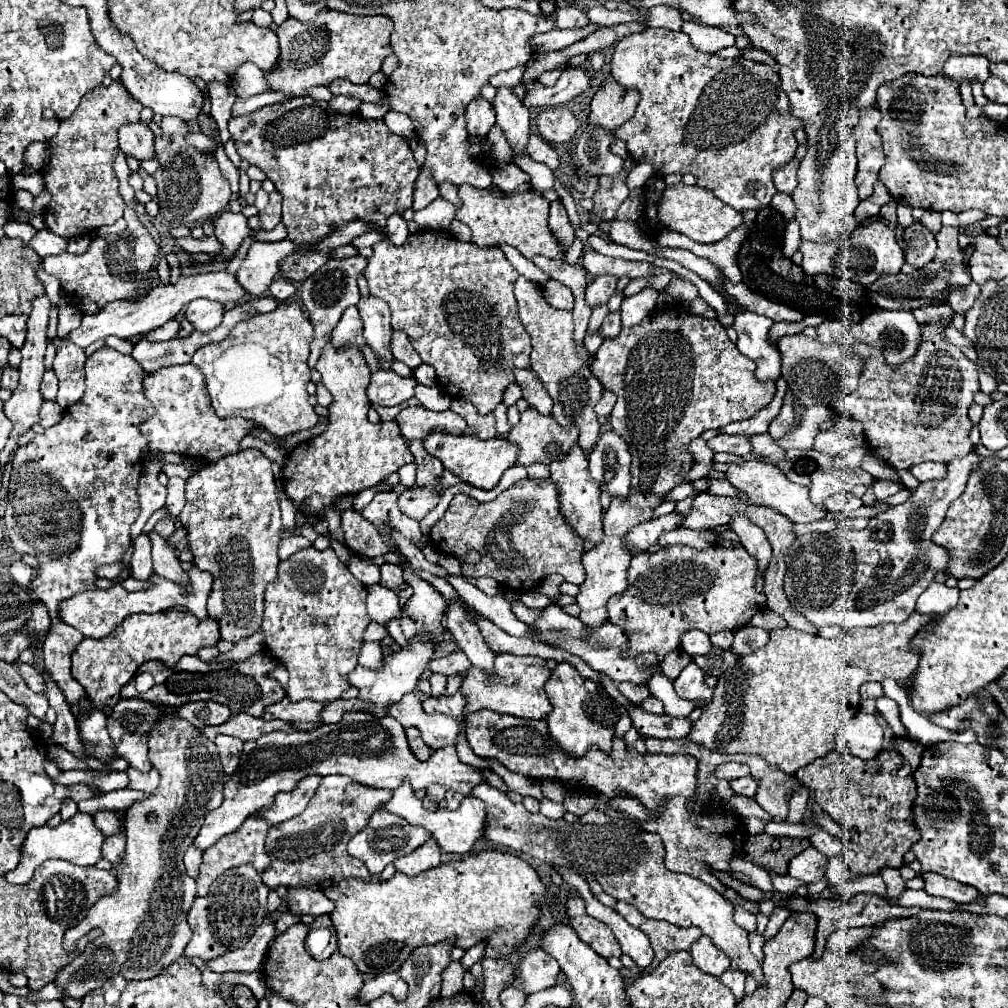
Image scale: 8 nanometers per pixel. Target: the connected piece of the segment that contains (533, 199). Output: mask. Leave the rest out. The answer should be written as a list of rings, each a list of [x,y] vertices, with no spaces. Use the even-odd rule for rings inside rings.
[[[460,187],[460,209],[456,211],[456,219],[466,223],[472,229],[472,243],[478,247],[484,245],[512,245],[524,257],[532,259],[534,255],[544,255],[550,259],[564,257],[558,241],[548,229],[548,215],[550,203],[548,199],[528,193],[512,193],[506,195],[500,189],[476,189],[476,187]]]

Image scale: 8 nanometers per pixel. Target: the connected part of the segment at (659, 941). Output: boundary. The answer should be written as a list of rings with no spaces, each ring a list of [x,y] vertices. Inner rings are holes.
[[[618,901],[618,905],[614,909],[630,925],[638,927],[640,931],[644,931],[648,935],[648,939],[652,943],[652,949],[654,949],[654,961],[646,971],[656,969],[656,965],[660,961],[664,961],[674,951],[688,951],[692,947],[692,943],[696,939],[700,939],[700,929],[698,927],[684,929],[684,927],[676,927],[676,925],[670,925],[670,923],[664,923],[664,921],[648,919],[636,907],[632,907],[632,905],[624,903],[624,901]]]

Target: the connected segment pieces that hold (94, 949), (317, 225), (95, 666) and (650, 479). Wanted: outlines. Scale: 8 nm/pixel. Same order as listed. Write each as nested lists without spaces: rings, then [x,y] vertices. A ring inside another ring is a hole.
[[[176,715],[164,717],[148,735],[150,743],[150,761],[160,771],[160,785],[152,793],[150,799],[138,801],[128,809],[128,815],[124,819],[126,823],[126,857],[124,863],[116,869],[118,889],[106,897],[100,899],[96,905],[90,907],[84,921],[70,927],[66,931],[66,945],[72,947],[80,937],[84,937],[92,927],[100,927],[104,933],[94,939],[86,951],[78,957],[74,957],[76,967],[64,967],[58,971],[54,985],[64,991],[64,997],[82,999],[88,991],[102,987],[106,979],[112,975],[122,975],[124,979],[150,979],[156,977],[162,969],[172,965],[186,949],[192,931],[186,923],[186,915],[190,911],[190,905],[196,897],[196,881],[186,875],[184,871],[184,851],[192,845],[194,835],[200,831],[200,825],[204,821],[204,815],[222,803],[222,763],[218,757],[218,749],[212,741],[204,739],[202,733],[190,725],[184,719],[178,719]],[[154,811],[156,821],[148,821],[146,813]]]
[[[292,97],[242,117],[230,117],[228,129],[240,159],[262,169],[282,195],[282,223],[286,225],[288,239],[296,245],[308,247],[306,251],[288,255],[288,259],[282,259],[280,263],[280,273],[294,283],[308,279],[318,267],[332,259],[332,253],[320,255],[320,251],[316,251],[316,243],[320,243],[324,235],[332,235],[336,227],[344,227],[344,223],[350,223],[352,219],[368,219],[370,223],[376,223],[376,231],[382,231],[388,217],[402,215],[412,207],[414,181],[420,175],[420,167],[408,141],[400,135],[394,135],[382,119],[362,119],[354,113],[342,115],[330,111],[326,101]]]
[[[160,611],[160,613],[152,613],[152,615],[136,613],[128,619],[124,619],[124,623],[120,623],[116,627],[116,631],[112,631],[112,635],[108,635],[104,639],[84,639],[72,653],[72,675],[84,687],[92,707],[106,711],[106,715],[112,715],[114,705],[120,701],[120,689],[136,675],[136,671],[144,663],[158,661],[158,663],[164,663],[164,667],[174,667],[182,655],[196,655],[202,647],[216,645],[218,641],[220,641],[218,621],[212,617],[200,621],[192,613],[178,613],[178,611]]]
[[[668,305],[660,311],[652,311],[632,329],[622,329],[616,339],[604,339],[596,355],[592,357],[592,373],[602,381],[604,387],[618,395],[618,401],[610,413],[612,431],[626,439],[632,453],[632,491],[624,499],[612,497],[608,511],[604,511],[604,541],[602,545],[586,551],[582,555],[582,565],[586,571],[586,581],[580,585],[576,595],[576,605],[580,607],[578,619],[588,631],[604,625],[608,619],[606,601],[612,595],[624,593],[628,587],[626,569],[630,565],[628,553],[622,549],[624,535],[638,523],[650,519],[652,509],[660,505],[662,497],[682,483],[684,475],[692,467],[692,455],[688,443],[706,429],[720,429],[728,423],[754,417],[762,407],[766,407],[776,393],[772,381],[762,383],[754,377],[756,363],[746,355],[740,355],[738,347],[728,339],[726,329],[718,319],[704,319],[684,311],[682,305]]]

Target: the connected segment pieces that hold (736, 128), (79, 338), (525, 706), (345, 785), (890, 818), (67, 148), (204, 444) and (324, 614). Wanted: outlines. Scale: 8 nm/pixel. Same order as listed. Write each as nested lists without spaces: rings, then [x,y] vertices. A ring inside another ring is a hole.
[[[644,29],[616,43],[610,73],[616,83],[640,93],[634,117],[616,129],[616,137],[626,141],[628,153],[636,163],[650,163],[654,169],[660,169],[658,175],[662,177],[668,173],[690,173],[696,177],[698,187],[712,191],[716,199],[740,213],[770,205],[772,197],[778,193],[772,173],[790,163],[798,147],[794,129],[802,129],[804,125],[792,115],[788,97],[780,87],[780,77],[772,67],[742,57],[722,59],[718,55],[700,53],[682,31]]]
[[[226,271],[180,277],[176,285],[158,285],[146,297],[142,297],[138,301],[114,301],[114,303],[108,303],[106,307],[102,307],[94,315],[84,315],[80,327],[76,331],[72,331],[68,335],[68,339],[70,339],[70,343],[76,343],[78,347],[88,347],[96,339],[104,339],[104,337],[110,337],[110,335],[126,339],[126,337],[132,337],[132,335],[148,333],[152,329],[164,325],[168,319],[176,317],[184,305],[188,305],[190,301],[194,301],[198,297],[212,299],[212,301],[218,301],[218,303],[228,303],[228,301],[238,301],[244,295],[246,293],[238,285],[234,275],[230,275]]]
[[[500,653],[496,663],[496,675],[486,677],[482,671],[476,667],[470,667],[466,673],[462,673],[462,685],[460,691],[464,691],[466,707],[464,713],[474,713],[480,709],[490,709],[496,713],[506,713],[514,717],[524,717],[524,719],[544,719],[552,703],[544,691],[544,685],[550,677],[550,669],[544,659],[534,657],[534,655],[510,655],[510,653]]]
[[[322,777],[310,805],[296,819],[288,819],[270,829],[266,839],[266,851],[272,865],[262,873],[264,883],[270,889],[284,887],[306,887],[306,889],[328,889],[346,879],[372,881],[372,873],[360,863],[360,859],[350,857],[346,843],[356,831],[368,825],[372,813],[380,811],[380,803],[392,797],[390,789],[372,789],[354,783],[348,777]]]
[[[898,739],[894,747],[882,749],[880,757],[872,761],[862,761],[854,755],[832,751],[794,773],[804,787],[814,791],[816,803],[850,835],[848,847],[842,855],[850,873],[870,875],[878,873],[882,867],[900,867],[910,845],[920,839],[910,811],[912,801],[916,799],[916,783],[912,773],[900,777],[898,769],[906,761],[910,763],[912,771],[916,771],[922,751],[924,747],[920,743]]]
[[[112,81],[110,87],[98,85],[88,91],[78,109],[68,119],[60,121],[58,133],[48,141],[50,163],[44,169],[44,183],[52,195],[44,211],[44,223],[52,233],[72,239],[96,227],[110,225],[124,215],[126,203],[118,193],[118,179],[114,173],[114,159],[120,151],[118,129],[124,123],[136,123],[140,111],[142,105],[132,99],[118,81]]]
[[[190,363],[164,367],[158,373],[148,375],[144,379],[144,393],[154,403],[156,415],[142,423],[140,431],[146,435],[148,445],[154,451],[180,453],[184,457],[200,457],[212,463],[224,455],[236,453],[238,441],[254,427],[252,421],[246,421],[242,417],[220,419],[212,411],[202,371]]]
[[[306,547],[294,553],[290,559],[280,561],[278,577],[266,587],[264,595],[264,619],[262,629],[266,633],[266,647],[272,655],[284,661],[290,681],[288,681],[288,699],[302,701],[312,699],[318,703],[330,703],[342,697],[350,689],[346,681],[348,671],[358,663],[358,653],[362,647],[362,633],[368,627],[370,617],[366,613],[366,585],[360,583],[346,565],[336,557],[334,549],[328,547],[318,551],[316,547]]]

